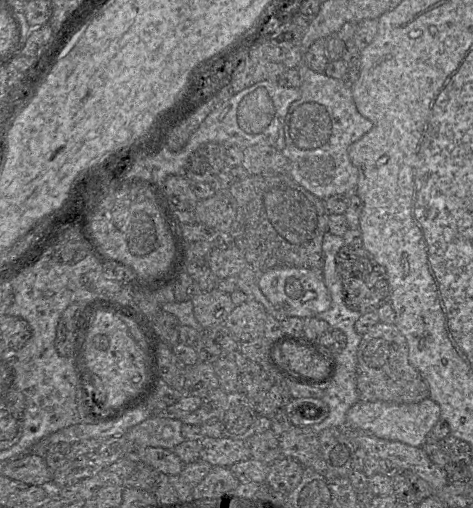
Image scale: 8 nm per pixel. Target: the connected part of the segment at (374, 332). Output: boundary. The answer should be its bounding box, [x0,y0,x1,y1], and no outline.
[357,322,429,404]

